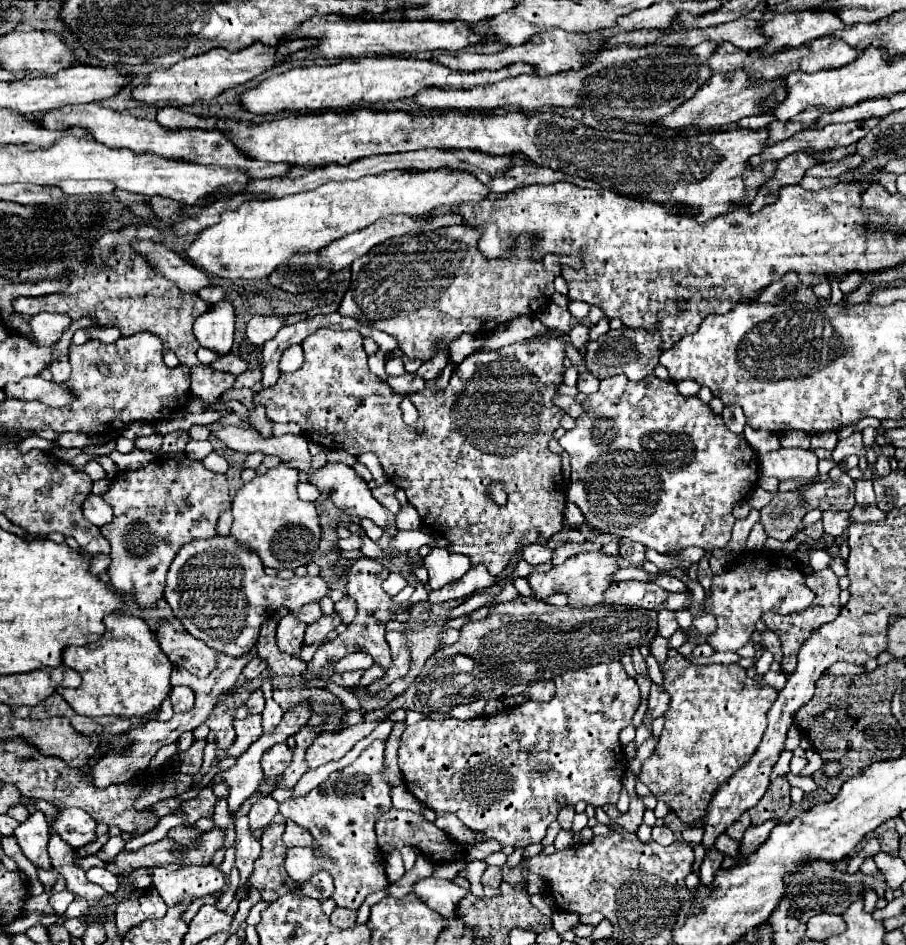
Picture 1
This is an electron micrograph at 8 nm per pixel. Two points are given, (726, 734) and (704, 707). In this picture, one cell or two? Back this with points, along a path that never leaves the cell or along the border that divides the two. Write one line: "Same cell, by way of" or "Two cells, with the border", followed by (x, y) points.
Same cell, by way of (716, 721)

